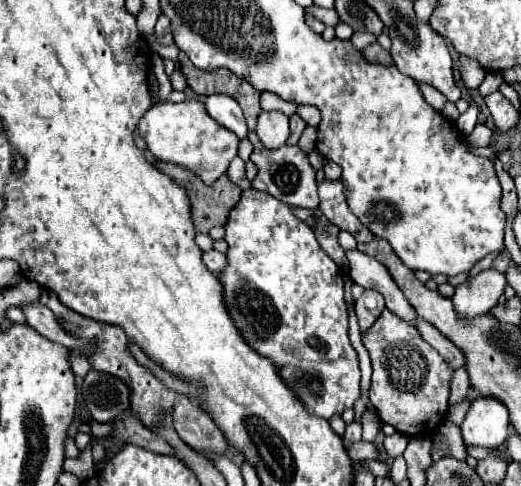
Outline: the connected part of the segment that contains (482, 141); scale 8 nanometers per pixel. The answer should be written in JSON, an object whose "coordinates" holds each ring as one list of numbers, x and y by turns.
{"coordinates":[[478,124,466,140,468,140,468,144,470,144,472,148,478,148,478,146,482,148,482,146,488,146,490,136,492,136,492,130,490,130,488,126,484,126,484,124]]}

